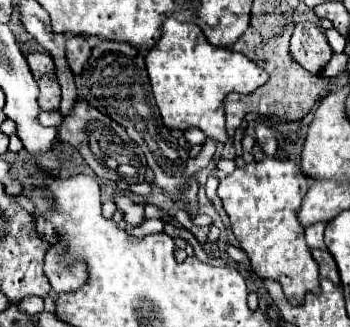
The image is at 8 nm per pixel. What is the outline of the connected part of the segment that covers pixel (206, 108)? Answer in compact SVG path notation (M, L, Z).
M172 17L164 21L160 41L148 51L146 69L164 125L180 131L198 127L220 143L228 139L224 129L224 97L234 91L242 95L252 93L268 81L268 73L252 59L232 49L210 45L200 27L194 23L180 23Z

